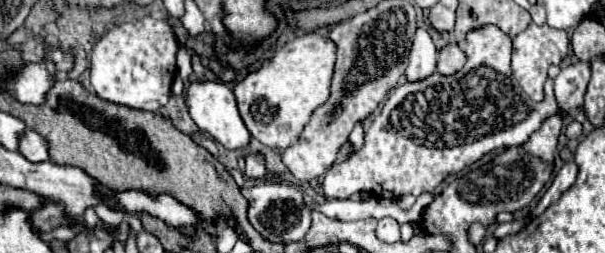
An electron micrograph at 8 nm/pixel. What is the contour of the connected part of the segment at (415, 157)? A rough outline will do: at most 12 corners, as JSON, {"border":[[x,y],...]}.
{"border":[[469,32],[455,76],[401,84],[327,198],[433,192],[559,108],[519,88],[511,38]]}

